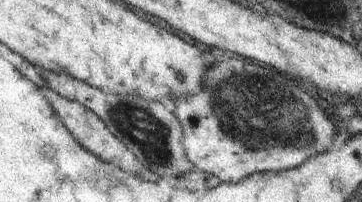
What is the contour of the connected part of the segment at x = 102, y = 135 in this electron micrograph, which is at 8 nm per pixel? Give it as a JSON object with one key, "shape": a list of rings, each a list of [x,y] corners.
{"shape":[[[49,87],[40,88],[41,95],[47,101],[49,101],[49,105],[53,109],[55,109],[55,113],[61,118],[65,127],[69,130],[69,133],[89,151],[89,153],[93,153],[93,155],[97,155],[99,159],[103,161],[107,161],[107,163],[111,163],[111,165],[117,165],[117,167],[121,167],[121,169],[125,169],[125,171],[129,171],[129,173],[133,173],[133,175],[141,175],[143,179],[147,179],[147,181],[157,181],[157,175],[155,173],[151,173],[150,169],[147,169],[145,165],[143,165],[142,161],[139,161],[117,137],[113,135],[109,131],[109,128],[105,125],[105,122],[96,114],[93,113],[89,108],[86,108],[84,105],[80,103],[71,101],[69,98],[60,96],[56,91],[51,90]]]}

